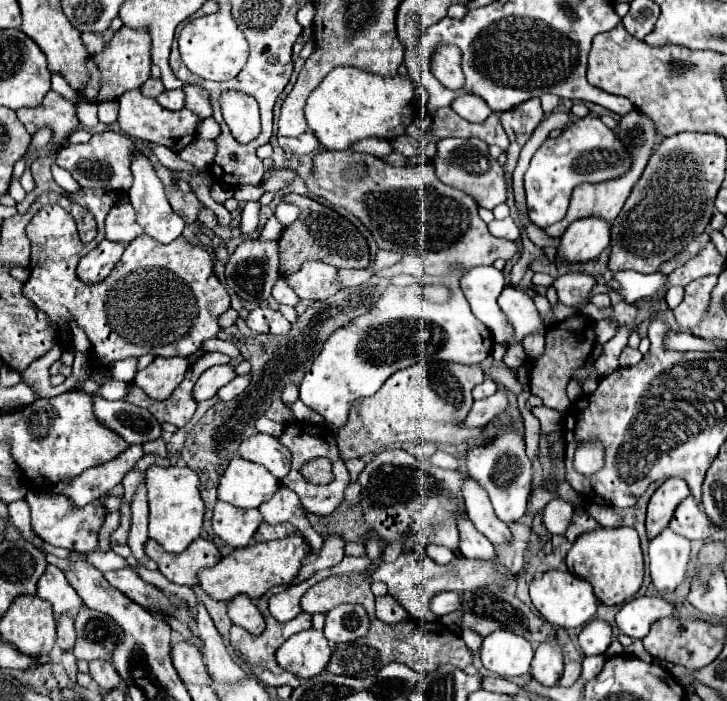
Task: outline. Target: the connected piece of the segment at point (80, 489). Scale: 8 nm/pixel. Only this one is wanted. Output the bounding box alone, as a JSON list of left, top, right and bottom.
[64,445,144,507]

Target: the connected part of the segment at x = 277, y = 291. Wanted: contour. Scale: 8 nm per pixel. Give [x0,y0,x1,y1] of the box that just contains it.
[272,279,300,305]

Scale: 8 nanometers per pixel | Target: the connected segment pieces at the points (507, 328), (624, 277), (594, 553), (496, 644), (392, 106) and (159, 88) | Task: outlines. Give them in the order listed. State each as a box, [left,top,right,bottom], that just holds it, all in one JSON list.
[[460,267,512,343],[614,271,668,305],[566,527,644,605],[480,631,534,679],[304,67,414,149],[140,79,164,97]]

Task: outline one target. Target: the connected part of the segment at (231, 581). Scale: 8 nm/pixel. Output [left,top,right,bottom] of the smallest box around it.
[198,537,308,601]

